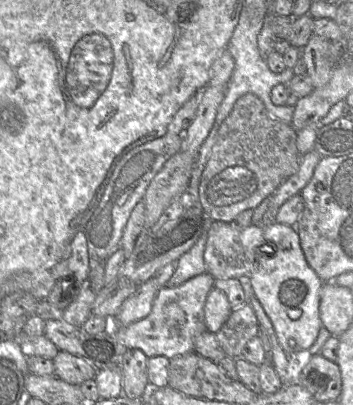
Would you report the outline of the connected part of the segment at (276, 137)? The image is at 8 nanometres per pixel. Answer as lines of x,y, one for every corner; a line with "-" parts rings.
256,95
239,97
220,125
209,160
199,184
199,201
213,221
232,222
247,209
256,208
300,166
302,155
297,146
297,131
271,115

